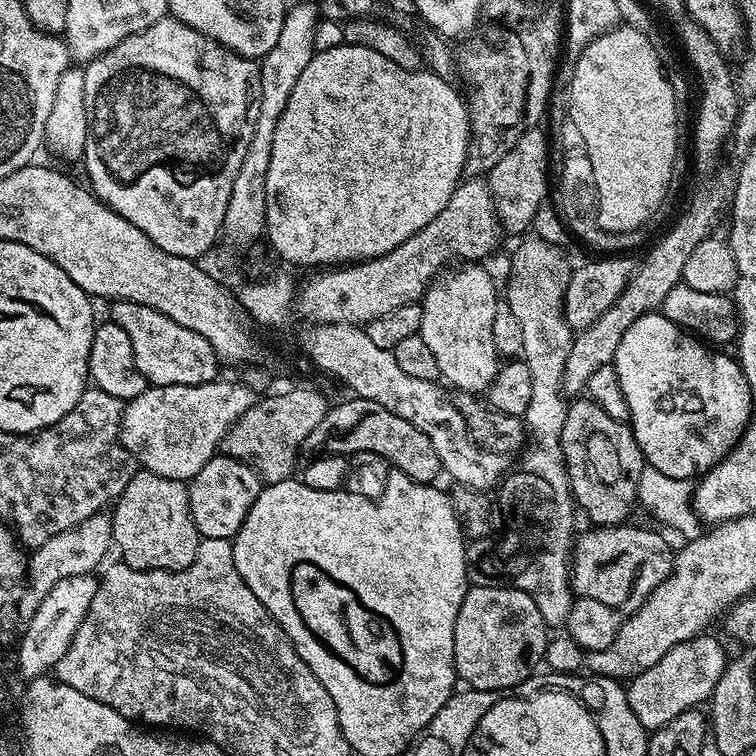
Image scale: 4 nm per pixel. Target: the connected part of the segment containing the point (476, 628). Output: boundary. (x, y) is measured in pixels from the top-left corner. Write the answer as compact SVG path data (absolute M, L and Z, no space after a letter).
M511 586L469 587L454 624L454 662L457 677L469 689L477 692L506 692L516 687L534 673L543 658L548 644L548 627L538 611L538 606L524 591Z

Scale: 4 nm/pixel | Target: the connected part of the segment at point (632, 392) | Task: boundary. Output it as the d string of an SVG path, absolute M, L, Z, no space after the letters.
M659 311L647 312L645 316L638 318L638 322L634 322L634 326L630 326L630 330L626 330L626 334L622 334L622 342L618 342L618 350L614 361L618 382L622 382L622 394L626 394L626 406L630 406L628 420L630 421L634 438L642 450L646 463L654 466L654 470L662 470L662 474L679 480L699 478L710 471L720 460L727 458L728 451L739 442L741 434L748 425L748 419L754 415L754 408L752 408L754 397L750 394L750 386L746 382L746 374L740 369L739 359L735 355L727 356L724 352L727 351L717 350L695 335L689 334L674 322L670 322L670 318L666 318Z

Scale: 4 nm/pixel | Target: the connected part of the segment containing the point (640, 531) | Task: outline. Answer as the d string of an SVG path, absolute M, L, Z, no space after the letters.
M592 526L589 527L589 532L582 531L575 537L574 547L572 550L572 591L577 597L585 596L586 598L594 598L594 602L603 602L605 606L620 610L623 609L625 613L631 614L636 611L646 602L651 592L664 579L672 574L674 548L668 545L668 540L663 536L663 531L655 532L652 528L628 528L629 526Z

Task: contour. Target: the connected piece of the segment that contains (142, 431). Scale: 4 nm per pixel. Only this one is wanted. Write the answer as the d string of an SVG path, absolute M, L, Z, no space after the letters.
M223 378L194 386L149 386L138 398L125 403L120 442L143 471L191 482L217 455L230 426L250 410L253 402L246 386Z

